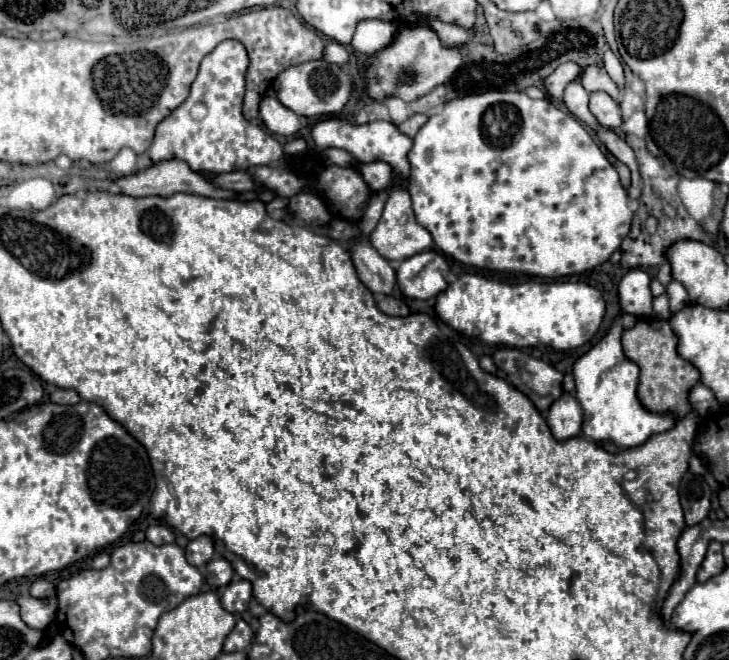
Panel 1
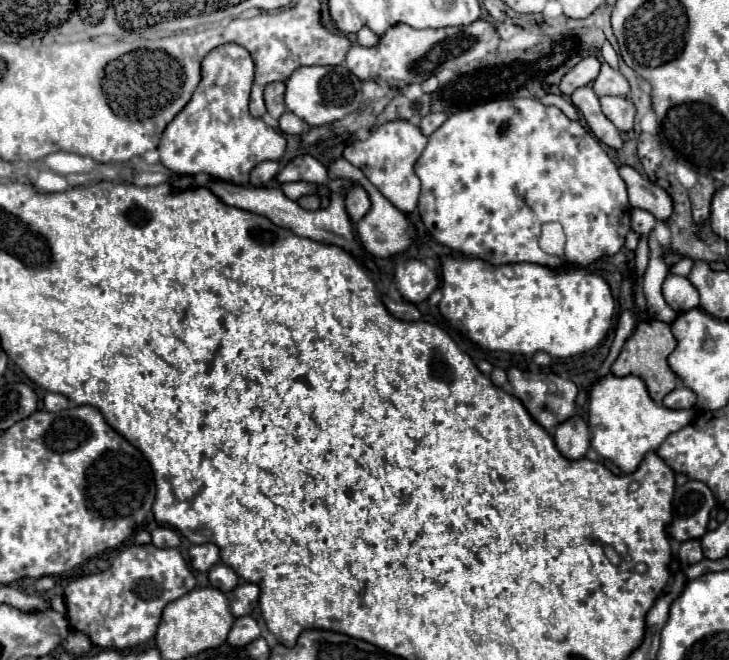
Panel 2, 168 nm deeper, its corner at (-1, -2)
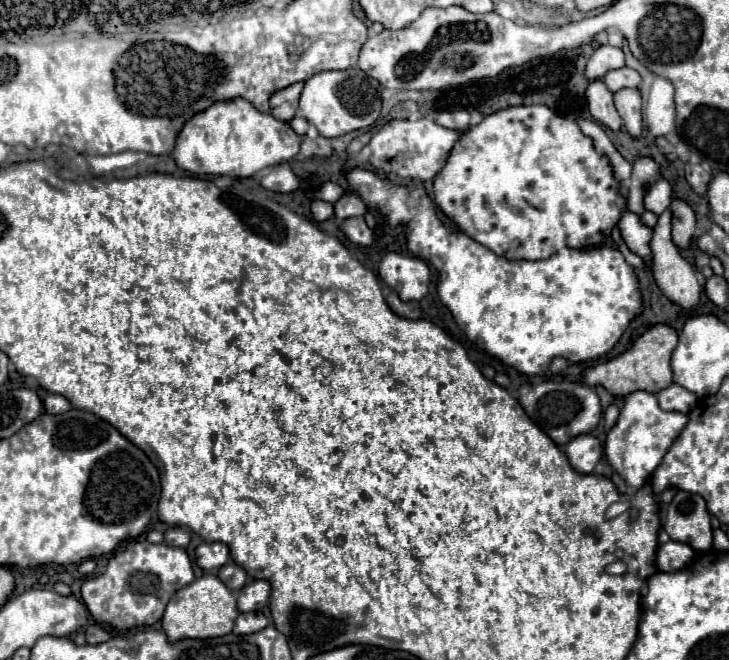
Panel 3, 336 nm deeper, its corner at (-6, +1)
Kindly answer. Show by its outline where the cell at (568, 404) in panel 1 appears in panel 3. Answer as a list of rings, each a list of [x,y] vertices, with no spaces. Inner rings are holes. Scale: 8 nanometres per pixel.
[[[577,435],[565,445],[565,453],[575,471],[591,473],[595,463],[601,459],[603,447],[593,435]]]

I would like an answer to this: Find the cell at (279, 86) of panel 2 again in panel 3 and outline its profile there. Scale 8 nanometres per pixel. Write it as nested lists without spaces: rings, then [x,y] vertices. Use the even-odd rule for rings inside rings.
[[[293,83],[293,85],[285,87],[285,89],[275,91],[271,95],[271,99],[269,99],[269,103],[271,103],[271,115],[275,119],[289,121],[295,115],[295,111],[297,111],[301,89],[303,89],[303,83]]]

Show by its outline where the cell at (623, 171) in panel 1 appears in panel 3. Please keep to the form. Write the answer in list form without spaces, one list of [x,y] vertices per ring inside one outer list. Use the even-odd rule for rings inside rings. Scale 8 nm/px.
[[[673,199],[669,209],[673,213],[673,241],[677,247],[687,247],[695,233],[695,213],[683,199]]]

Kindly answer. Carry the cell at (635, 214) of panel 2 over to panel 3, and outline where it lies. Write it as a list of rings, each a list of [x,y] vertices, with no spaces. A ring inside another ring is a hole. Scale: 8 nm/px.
[[[663,179],[653,181],[651,185],[645,187],[645,195],[643,195],[643,205],[647,211],[661,215],[671,203],[671,185]]]

